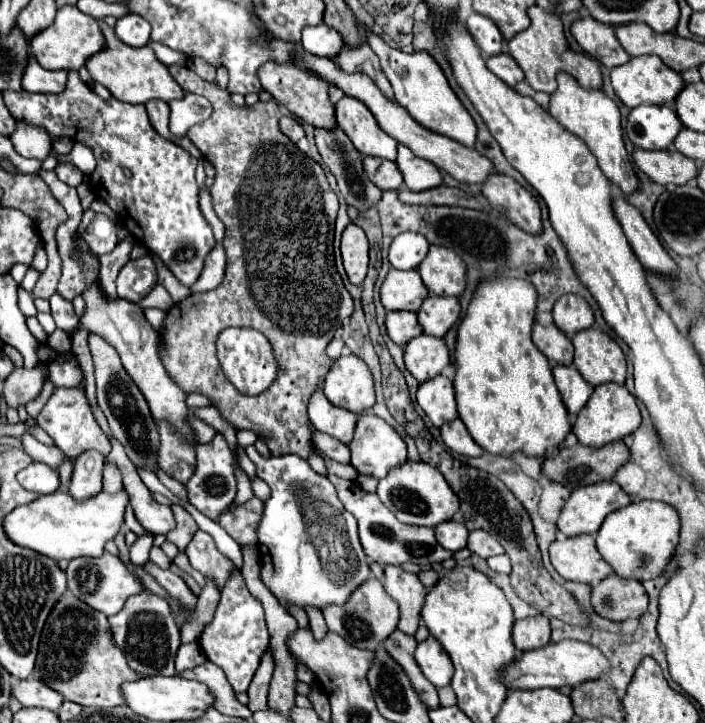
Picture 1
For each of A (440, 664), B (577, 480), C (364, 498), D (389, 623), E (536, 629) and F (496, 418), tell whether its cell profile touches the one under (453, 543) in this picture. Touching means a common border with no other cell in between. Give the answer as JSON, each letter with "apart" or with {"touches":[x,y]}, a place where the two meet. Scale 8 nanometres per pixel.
{"A":"apart","B":"apart","C":{"touches":[440,544]},"D":"apart","E":"apart","F":"apart"}

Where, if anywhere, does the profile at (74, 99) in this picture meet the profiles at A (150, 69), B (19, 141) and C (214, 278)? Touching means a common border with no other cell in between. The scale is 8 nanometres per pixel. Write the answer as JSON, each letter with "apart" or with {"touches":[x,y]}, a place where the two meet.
{"A":{"touches":[126,101]},"B":{"touches":[37,125]},"C":{"touches":[203,265]}}

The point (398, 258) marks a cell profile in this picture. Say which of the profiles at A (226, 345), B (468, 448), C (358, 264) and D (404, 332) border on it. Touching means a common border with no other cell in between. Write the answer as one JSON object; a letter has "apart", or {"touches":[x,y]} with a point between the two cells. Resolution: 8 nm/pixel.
{"A":"apart","B":"apart","C":"apart","D":"apart"}

